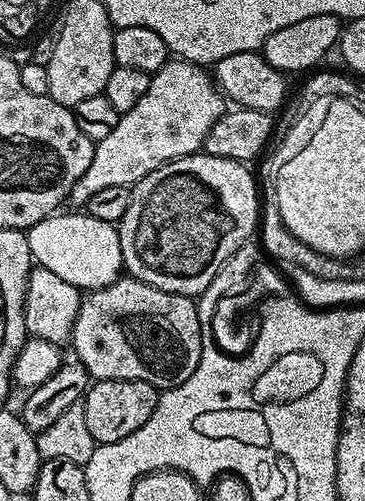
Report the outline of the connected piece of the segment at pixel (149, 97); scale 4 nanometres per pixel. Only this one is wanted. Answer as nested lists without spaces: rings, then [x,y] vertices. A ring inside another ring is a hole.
[[[168,60],[151,75],[149,89],[134,108],[119,115],[117,128],[95,143],[95,155],[85,168],[85,174],[73,184],[69,202],[75,208],[86,207],[87,201],[104,188],[134,186],[149,172],[167,162],[202,151],[209,128],[225,113],[223,91],[215,85],[214,77],[195,62]]]

